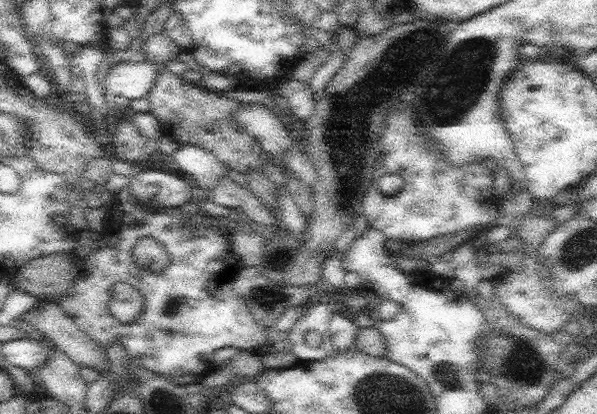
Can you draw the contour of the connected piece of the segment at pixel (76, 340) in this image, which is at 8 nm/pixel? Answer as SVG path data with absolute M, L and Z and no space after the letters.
M40 298L37 305L21 318L26 323L30 323L32 327L36 327L46 340L61 348L68 355L68 358L71 358L77 365L95 368L100 375L109 372L107 352L103 349L103 346L80 330L74 320L55 301L46 301Z

